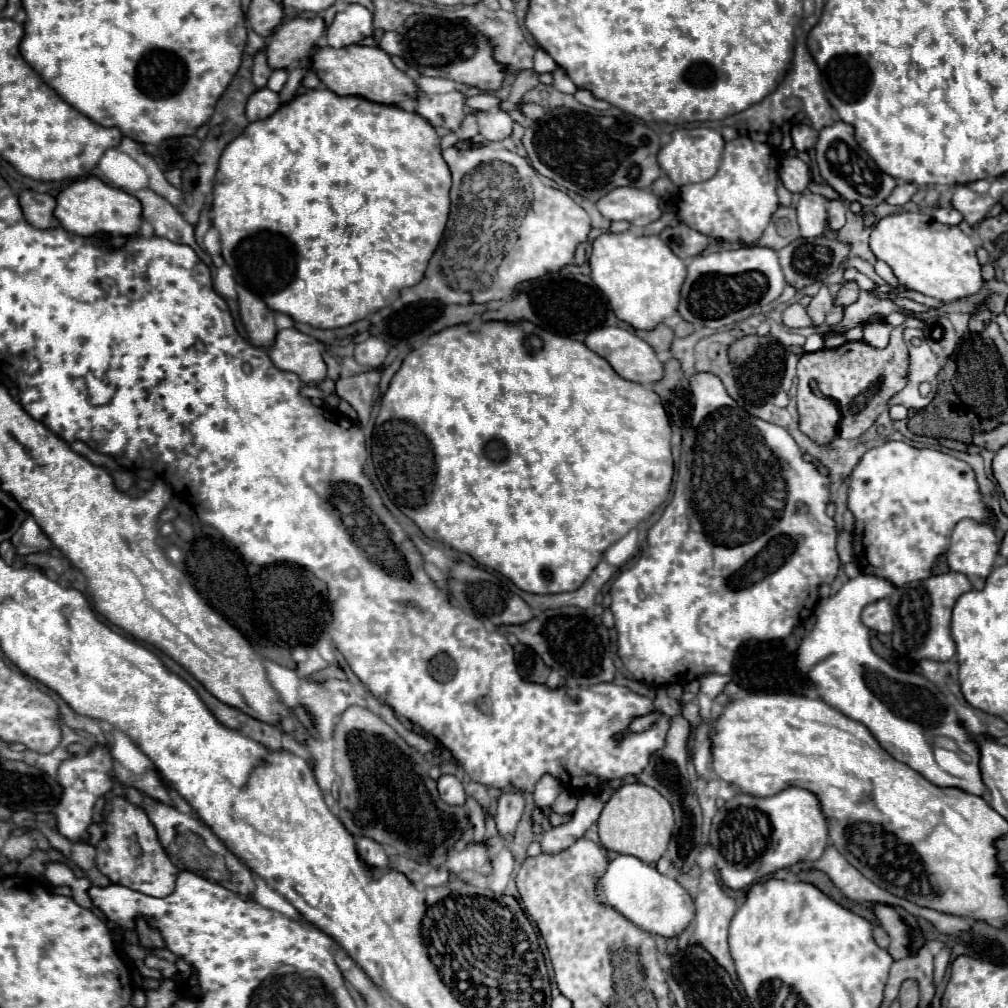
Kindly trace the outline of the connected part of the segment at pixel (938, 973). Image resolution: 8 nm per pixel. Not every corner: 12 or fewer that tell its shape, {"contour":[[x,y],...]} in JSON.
{"contour":[[944,948],[934,956],[934,984],[942,982],[950,948]]}

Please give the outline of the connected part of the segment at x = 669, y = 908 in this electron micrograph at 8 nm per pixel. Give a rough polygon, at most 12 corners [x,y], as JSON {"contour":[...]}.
{"contour":[[620,854],[598,900],[638,928],[676,938],[696,918],[690,894]]}

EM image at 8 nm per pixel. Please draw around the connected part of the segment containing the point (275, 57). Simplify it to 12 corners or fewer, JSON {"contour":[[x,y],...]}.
{"contour":[[320,16],[294,18],[266,46],[272,70],[290,68],[324,34]]}

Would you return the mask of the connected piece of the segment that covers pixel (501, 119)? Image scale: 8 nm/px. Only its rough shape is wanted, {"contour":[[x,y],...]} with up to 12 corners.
{"contour":[[478,112],[480,134],[486,140],[506,140],[512,134],[508,112]]}

